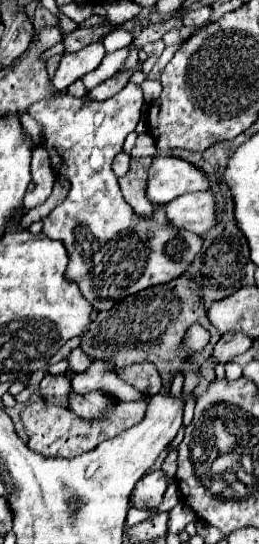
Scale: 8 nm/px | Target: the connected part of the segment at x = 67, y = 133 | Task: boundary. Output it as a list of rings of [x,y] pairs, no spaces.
[[[127,83],[115,97],[107,101],[89,101],[89,97],[77,99],[67,93],[57,93],[53,99],[33,103],[27,113],[35,117],[43,129],[45,129],[45,141],[43,147],[51,155],[53,171],[59,175],[65,175],[69,179],[69,193],[61,205],[57,205],[51,211],[51,217],[43,221],[43,233],[51,239],[63,241],[67,255],[69,255],[69,267],[65,271],[67,279],[73,279],[81,287],[81,295],[93,303],[93,311],[107,311],[113,307],[113,303],[119,303],[127,295],[133,295],[137,291],[143,291],[153,285],[169,283],[171,279],[185,273],[193,257],[201,249],[201,237],[189,231],[179,231],[169,227],[165,221],[165,209],[163,205],[155,207],[155,219],[141,219],[133,213],[133,209],[125,203],[117,177],[111,169],[111,163],[117,153],[121,153],[125,137],[137,127],[139,115],[143,107],[143,91],[135,83]]]

